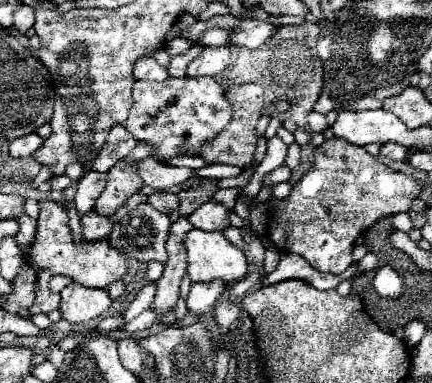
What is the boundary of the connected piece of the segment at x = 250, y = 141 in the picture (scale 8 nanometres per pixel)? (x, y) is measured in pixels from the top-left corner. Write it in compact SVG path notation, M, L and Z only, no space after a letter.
M249 83L249 85L231 87L225 93L233 105L231 125L223 133L219 133L219 137L215 137L215 141L211 141L209 145L205 145L201 149L201 157L207 163L227 163L227 165L237 165L237 167L245 169L245 167L249 167L249 163L253 161L253 155L255 155L255 145L257 145L255 125L257 125L257 121L261 117L261 109L263 109L263 87Z

